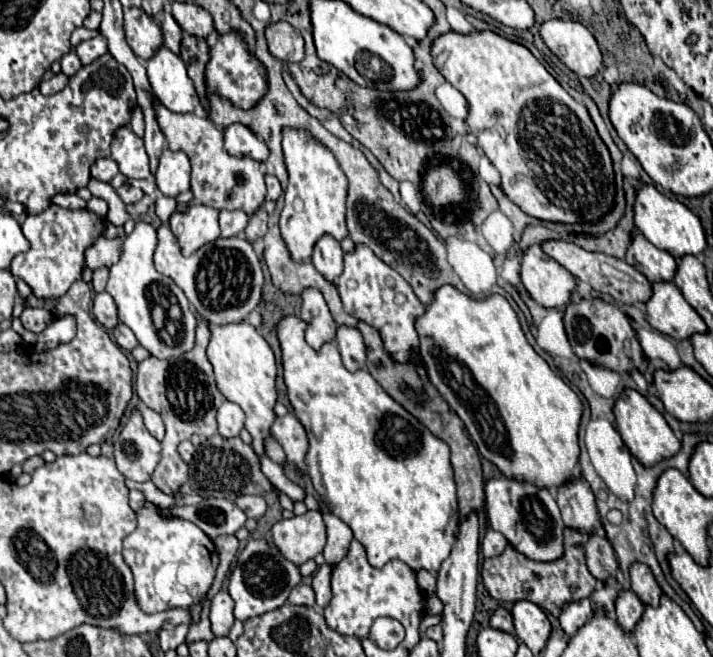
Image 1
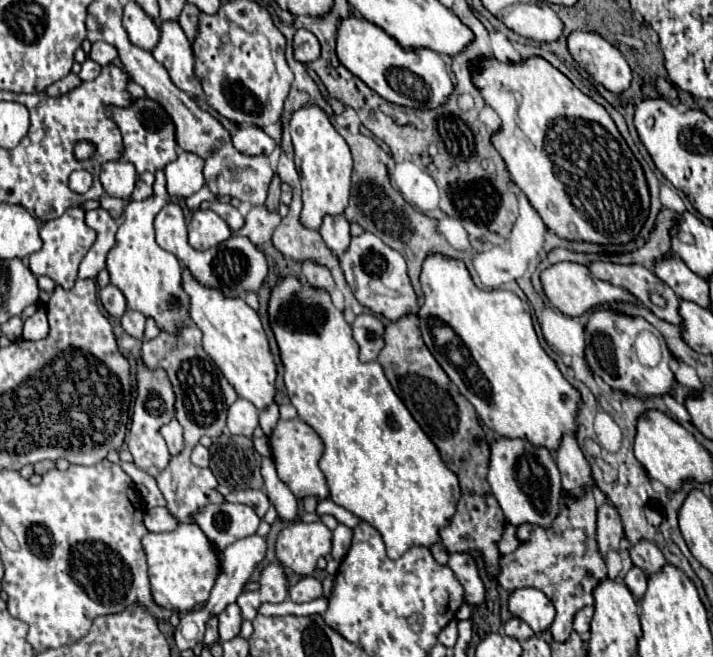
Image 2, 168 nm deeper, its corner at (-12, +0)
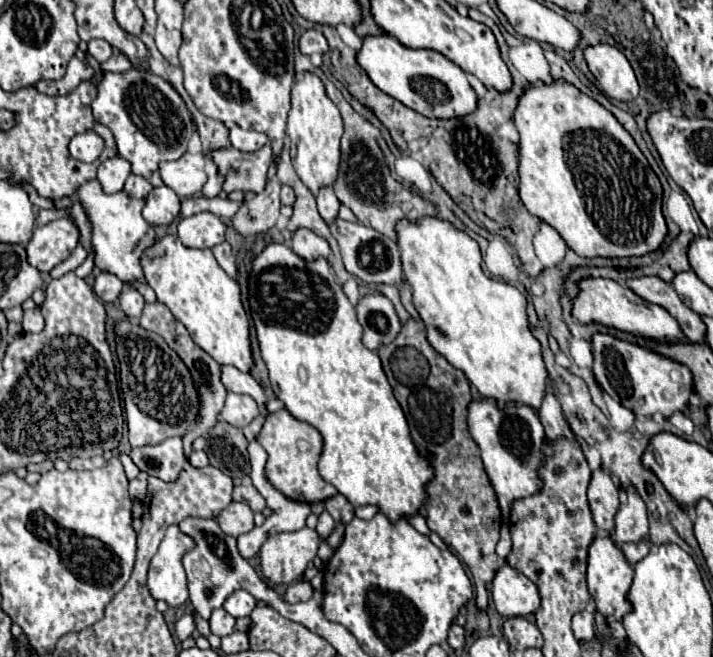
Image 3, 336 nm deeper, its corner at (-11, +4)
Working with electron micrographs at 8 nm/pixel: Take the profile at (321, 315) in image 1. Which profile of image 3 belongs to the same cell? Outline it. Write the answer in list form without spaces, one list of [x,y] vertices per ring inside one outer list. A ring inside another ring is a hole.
[[[297,230],[293,234],[293,246],[295,254],[301,258],[307,258],[307,262],[315,262],[315,258],[329,258],[329,244],[321,236],[313,234],[311,230]]]

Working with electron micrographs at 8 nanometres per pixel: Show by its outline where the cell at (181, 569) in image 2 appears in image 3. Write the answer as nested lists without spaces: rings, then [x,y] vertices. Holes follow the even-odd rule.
[[[169,526],[159,550],[151,558],[147,588],[155,600],[165,600],[169,606],[181,606],[189,598],[187,578],[183,570],[183,554],[193,550],[195,542],[179,530]]]

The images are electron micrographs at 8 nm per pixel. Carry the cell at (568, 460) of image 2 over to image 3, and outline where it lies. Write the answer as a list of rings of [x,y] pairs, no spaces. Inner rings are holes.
[[[551,392],[545,394],[543,406],[539,410],[539,418],[541,418],[541,424],[545,428],[547,438],[565,438],[567,420],[563,416],[563,410],[561,410],[557,398]]]

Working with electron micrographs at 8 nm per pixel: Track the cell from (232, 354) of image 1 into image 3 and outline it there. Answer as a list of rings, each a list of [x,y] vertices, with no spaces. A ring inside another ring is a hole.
[[[167,234],[155,246],[145,250],[141,264],[145,280],[155,290],[157,300],[185,324],[199,348],[221,366],[235,366],[241,372],[253,370],[249,318],[241,302],[239,284],[223,272],[211,250],[187,248],[175,234]]]

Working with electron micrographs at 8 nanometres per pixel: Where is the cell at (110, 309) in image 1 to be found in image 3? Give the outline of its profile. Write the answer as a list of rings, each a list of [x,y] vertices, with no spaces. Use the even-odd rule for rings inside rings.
[[[101,272],[97,278],[95,278],[95,284],[93,284],[93,290],[95,294],[103,300],[103,302],[117,302],[121,290],[123,290],[123,282],[109,274],[109,272]]]

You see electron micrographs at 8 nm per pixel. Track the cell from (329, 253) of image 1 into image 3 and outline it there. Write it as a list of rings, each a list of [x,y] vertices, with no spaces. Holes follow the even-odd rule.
[[[323,188],[323,190],[319,192],[319,196],[317,196],[317,208],[319,208],[321,218],[323,218],[327,224],[331,224],[331,222],[339,216],[339,206],[341,206],[341,202],[337,200],[333,188]]]

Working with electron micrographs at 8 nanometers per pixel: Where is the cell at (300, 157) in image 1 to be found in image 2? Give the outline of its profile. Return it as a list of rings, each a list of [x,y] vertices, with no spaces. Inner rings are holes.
[[[306,104],[292,114],[290,134],[294,144],[296,168],[302,180],[304,208],[300,220],[304,222],[304,226],[318,230],[324,214],[342,214],[344,206],[348,206],[350,174],[352,174],[350,148],[330,122],[330,116],[316,104]]]

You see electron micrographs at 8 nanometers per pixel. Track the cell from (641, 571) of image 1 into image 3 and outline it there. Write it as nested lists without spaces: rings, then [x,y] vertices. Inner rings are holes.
[[[627,488],[623,492],[621,508],[615,516],[615,542],[643,542],[643,538],[649,540],[647,508],[641,496],[633,488]]]

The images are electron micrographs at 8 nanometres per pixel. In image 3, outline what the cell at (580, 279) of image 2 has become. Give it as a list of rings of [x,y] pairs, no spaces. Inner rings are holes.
[[[585,276],[577,282],[577,288],[579,288],[577,296],[571,300],[573,302],[571,314],[581,324],[601,322],[605,326],[611,326],[611,328],[617,328],[623,332],[633,332],[633,334],[643,336],[643,338],[657,338],[657,340],[669,340],[669,342],[685,340],[679,324],[675,322],[675,318],[671,318],[671,314],[667,314],[667,310],[639,298],[633,290],[617,284],[615,280]]]

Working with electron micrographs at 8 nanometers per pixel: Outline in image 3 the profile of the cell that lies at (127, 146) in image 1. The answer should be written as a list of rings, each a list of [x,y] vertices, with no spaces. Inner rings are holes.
[[[131,68],[123,74],[105,72],[97,88],[99,94],[93,100],[93,116],[113,132],[119,156],[131,162],[133,174],[149,178],[163,156],[165,160],[177,160],[187,150],[193,132],[191,116],[183,98],[169,82],[151,72]]]

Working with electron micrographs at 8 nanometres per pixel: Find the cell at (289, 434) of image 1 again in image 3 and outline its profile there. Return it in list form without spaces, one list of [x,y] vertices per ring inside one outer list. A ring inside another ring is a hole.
[[[279,410],[279,412],[267,416],[267,420],[261,428],[261,434],[257,436],[257,442],[269,454],[269,460],[265,466],[269,482],[277,490],[281,490],[287,498],[311,504],[311,502],[327,500],[337,494],[337,490],[331,484],[327,484],[317,472],[317,462],[319,462],[319,456],[323,450],[323,438],[321,438],[319,430],[315,430],[311,424],[293,418],[287,410]]]

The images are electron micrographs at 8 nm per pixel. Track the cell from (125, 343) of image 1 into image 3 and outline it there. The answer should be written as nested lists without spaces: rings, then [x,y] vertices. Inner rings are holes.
[[[123,288],[123,292],[121,292],[121,296],[119,296],[119,306],[121,306],[121,310],[125,312],[125,316],[127,318],[141,318],[141,314],[143,314],[143,308],[145,308],[145,300],[143,300],[143,296],[137,292],[137,290],[133,290],[133,288]]]

